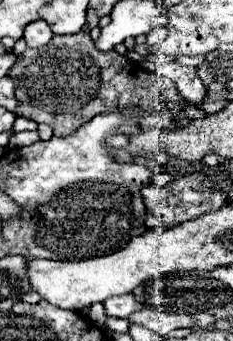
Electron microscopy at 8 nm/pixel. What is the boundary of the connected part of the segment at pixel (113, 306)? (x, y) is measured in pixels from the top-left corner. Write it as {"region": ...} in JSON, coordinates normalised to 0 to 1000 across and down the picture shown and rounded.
{"region":[[[567,859],[515,865],[515,871],[472,871],[472,877],[446,883],[446,900],[455,900],[455,918],[464,918],[464,924],[515,930],[515,935],[541,935],[558,918],[609,906],[609,894],[575,877]]]}

